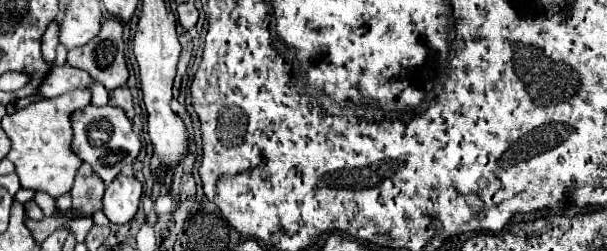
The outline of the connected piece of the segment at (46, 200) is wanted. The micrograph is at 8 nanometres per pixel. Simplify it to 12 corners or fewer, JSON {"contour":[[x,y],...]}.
{"contour":[[37,191],[33,201],[45,215],[53,215],[55,199]]}

